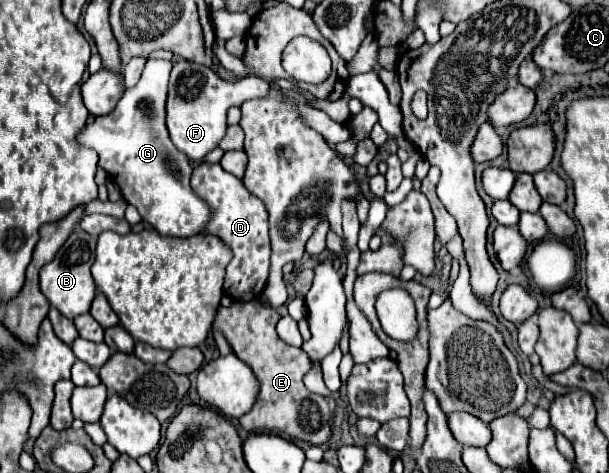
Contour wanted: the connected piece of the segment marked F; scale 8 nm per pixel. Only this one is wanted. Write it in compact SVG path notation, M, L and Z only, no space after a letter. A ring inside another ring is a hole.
M181 59L173 65L169 79L169 95L167 95L167 129L171 141L191 161L201 161L225 137L227 109L233 105L241 105L245 99L265 97L267 93L269 85L259 77L225 81L213 69Z

